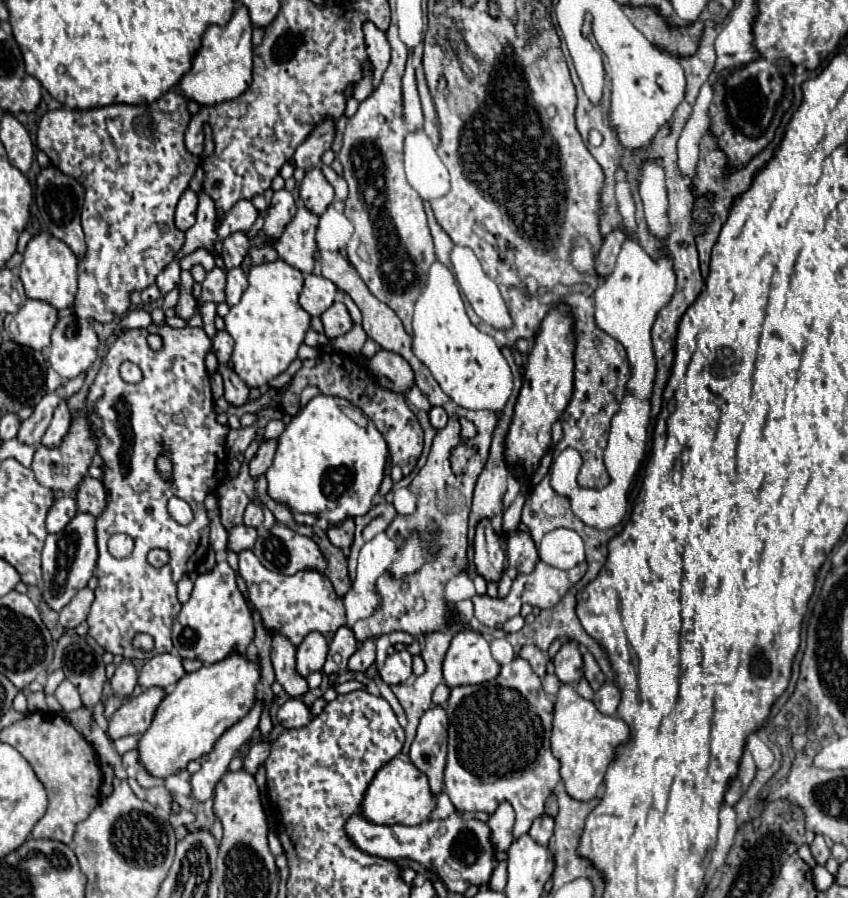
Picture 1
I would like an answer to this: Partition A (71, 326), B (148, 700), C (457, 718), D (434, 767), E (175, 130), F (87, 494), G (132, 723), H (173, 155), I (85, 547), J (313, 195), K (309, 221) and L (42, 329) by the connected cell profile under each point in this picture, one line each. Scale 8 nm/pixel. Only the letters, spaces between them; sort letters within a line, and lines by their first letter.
A
B G
C
D
E H
F
I
J
K
L

